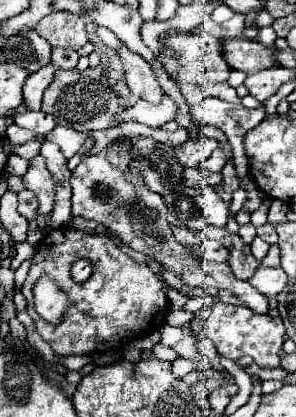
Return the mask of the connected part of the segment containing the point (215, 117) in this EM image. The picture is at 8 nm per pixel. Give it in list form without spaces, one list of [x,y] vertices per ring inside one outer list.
[[[207,96],[203,98],[197,106],[191,106],[191,114],[201,122],[201,124],[211,124],[211,126],[217,126],[225,132],[231,148],[233,148],[233,160],[235,160],[235,168],[237,168],[237,176],[241,180],[241,188],[245,188],[249,192],[249,198],[245,202],[245,210],[253,212],[257,206],[259,206],[259,200],[263,198],[263,192],[257,188],[257,184],[251,180],[249,176],[249,160],[247,160],[247,154],[245,154],[245,146],[243,146],[243,138],[245,134],[255,128],[263,118],[265,118],[265,110],[259,106],[255,110],[249,110],[245,108],[243,104],[231,104],[231,102],[225,102],[221,98],[215,98],[215,96]]]

